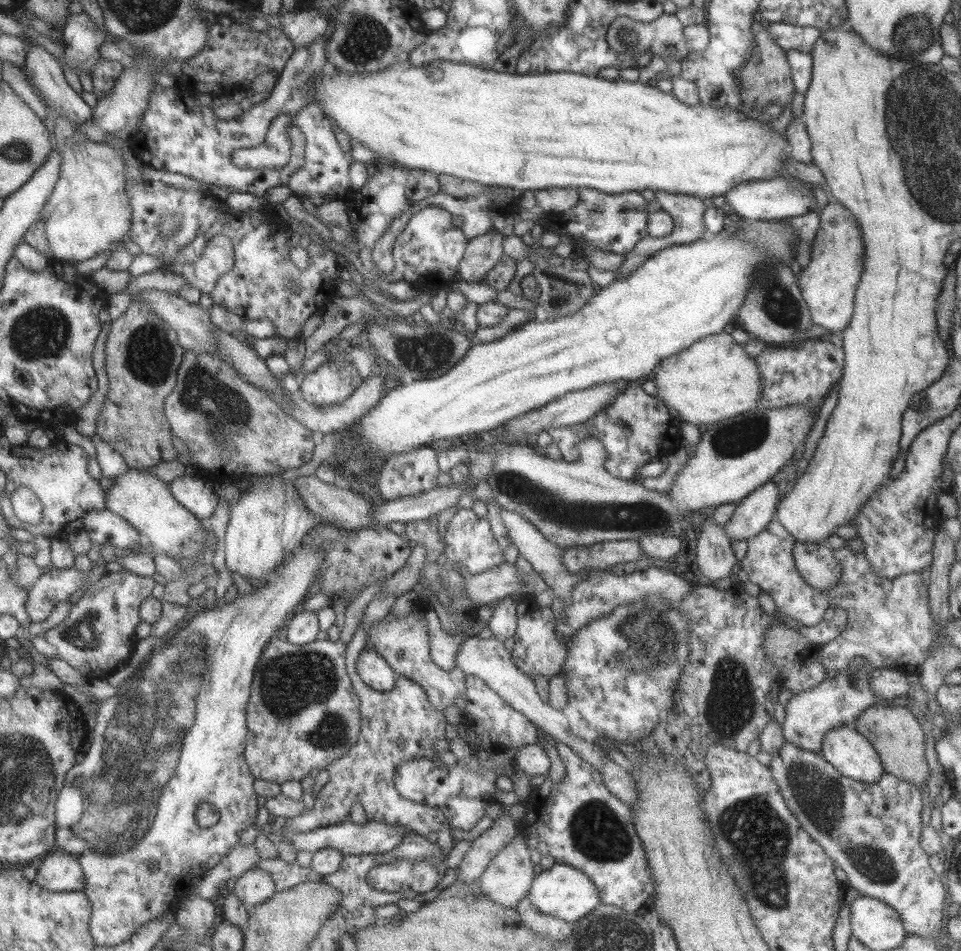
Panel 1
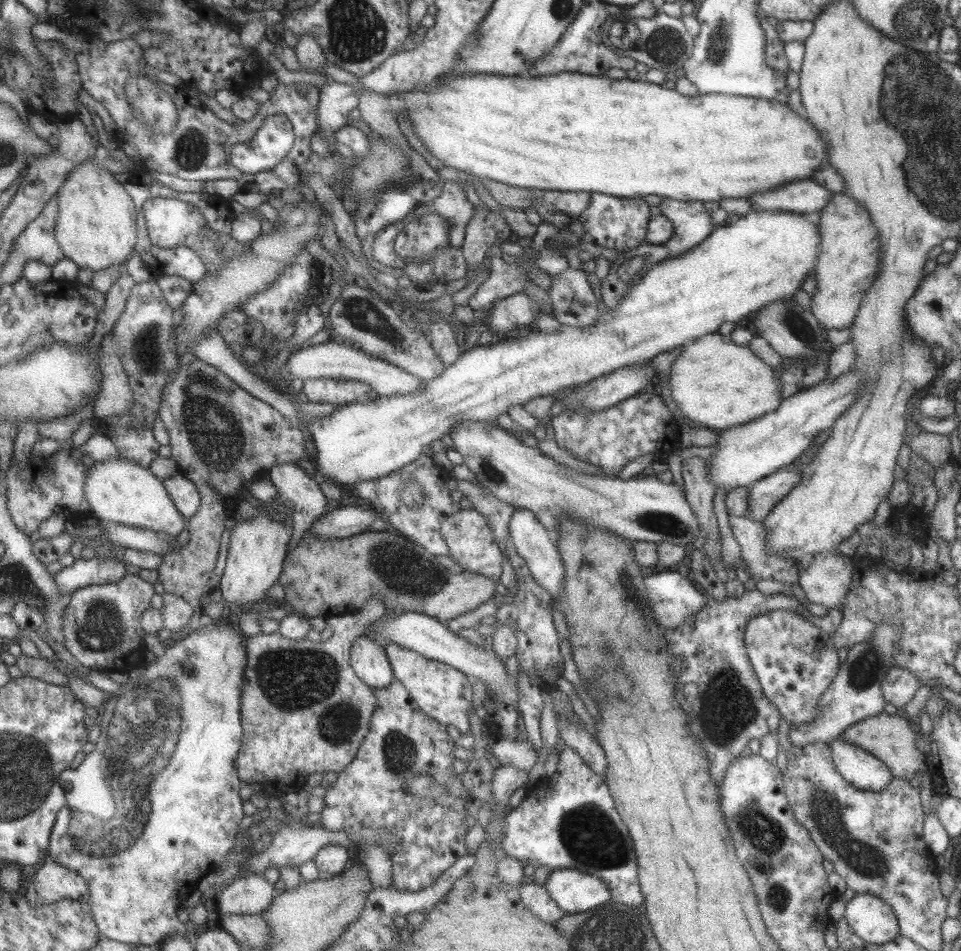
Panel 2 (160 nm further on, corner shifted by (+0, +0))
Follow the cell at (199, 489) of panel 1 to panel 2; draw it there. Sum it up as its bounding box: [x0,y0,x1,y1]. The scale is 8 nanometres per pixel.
[163,473,201,519]

